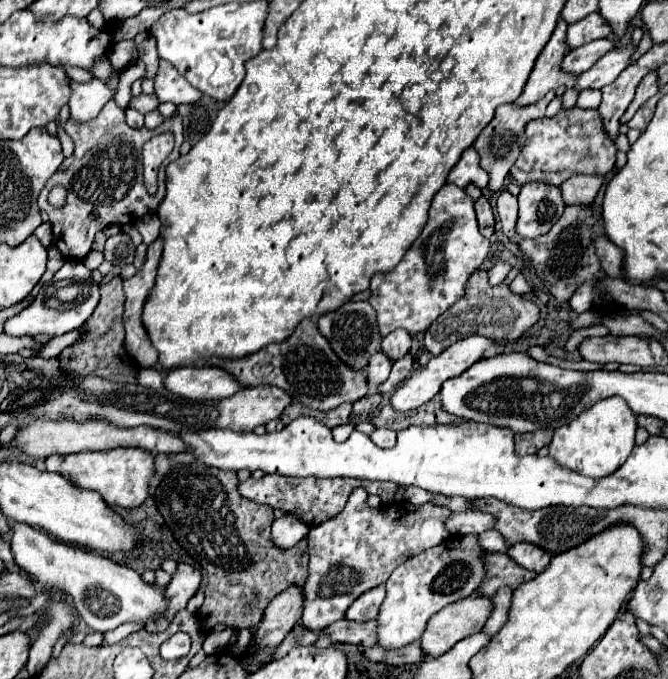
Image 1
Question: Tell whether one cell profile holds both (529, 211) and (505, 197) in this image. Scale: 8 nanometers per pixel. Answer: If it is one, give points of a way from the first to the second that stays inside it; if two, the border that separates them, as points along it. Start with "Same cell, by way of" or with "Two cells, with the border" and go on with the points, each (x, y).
Two cells, with the border (516, 240), (515, 226), (519, 211), (517, 196)

